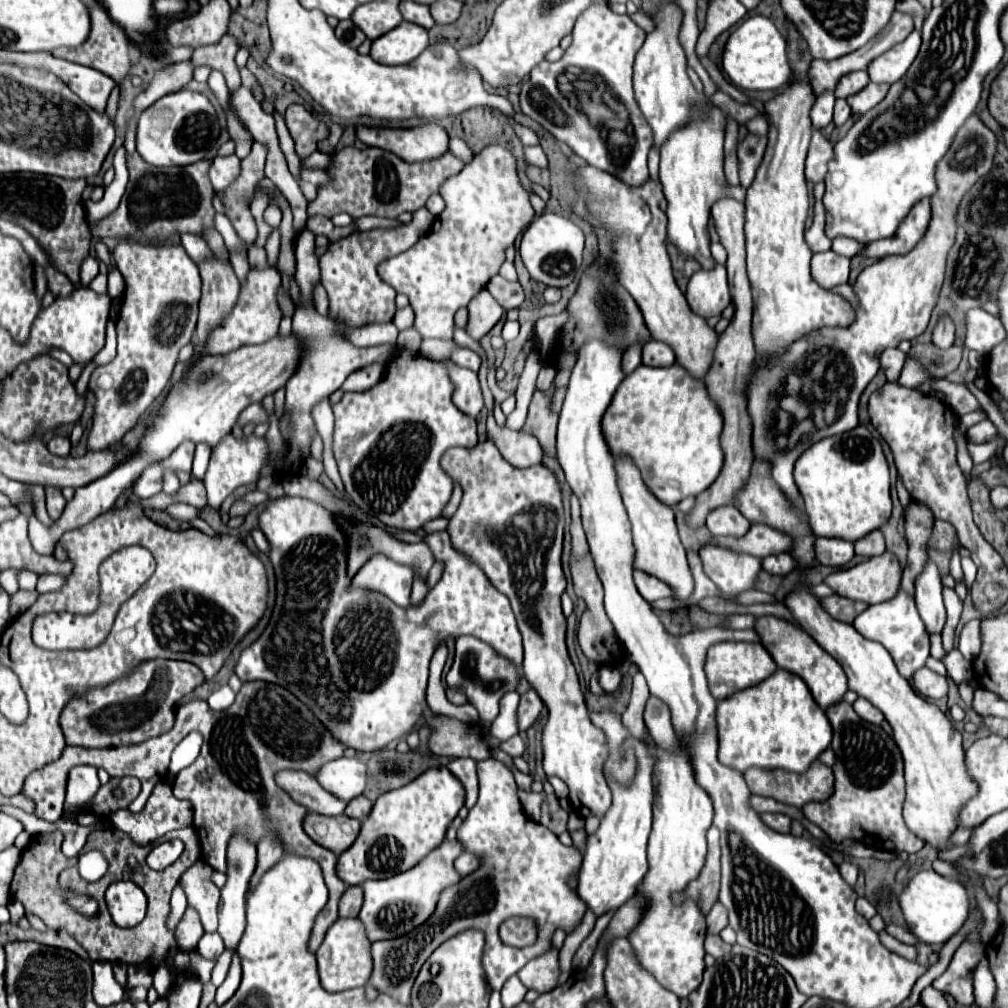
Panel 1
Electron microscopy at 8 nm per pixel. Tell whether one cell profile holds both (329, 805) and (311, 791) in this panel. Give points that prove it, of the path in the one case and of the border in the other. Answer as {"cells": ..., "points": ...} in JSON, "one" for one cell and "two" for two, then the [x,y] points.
{"cells":"one","points":[[320,796]]}

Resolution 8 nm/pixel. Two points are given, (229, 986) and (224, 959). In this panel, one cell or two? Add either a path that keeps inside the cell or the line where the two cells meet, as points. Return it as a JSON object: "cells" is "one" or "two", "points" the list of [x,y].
{"cells":"two","points":[[216,988],[227,978],[233,955],[237,952]]}

